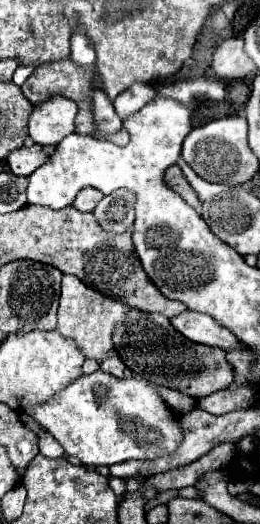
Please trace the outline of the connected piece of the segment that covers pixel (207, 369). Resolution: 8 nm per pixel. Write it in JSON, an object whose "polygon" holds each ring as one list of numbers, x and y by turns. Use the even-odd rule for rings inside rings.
{"polygon":[[140,310,130,312,116,328,114,344,118,356,132,372,150,382,180,390,192,398,210,396,234,382,234,370,226,362,226,352,222,348,190,342,170,324,168,318,162,318,162,314,148,314]]}

